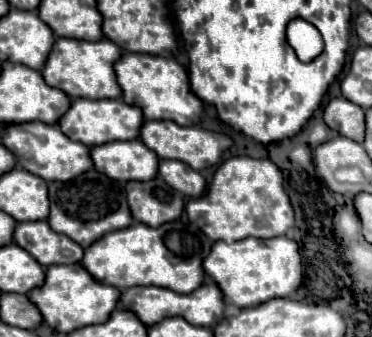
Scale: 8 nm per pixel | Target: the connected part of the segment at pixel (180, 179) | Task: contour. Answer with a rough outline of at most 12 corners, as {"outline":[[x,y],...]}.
{"outline":[[159,162],[173,190],[199,198],[205,178],[185,162]]}

